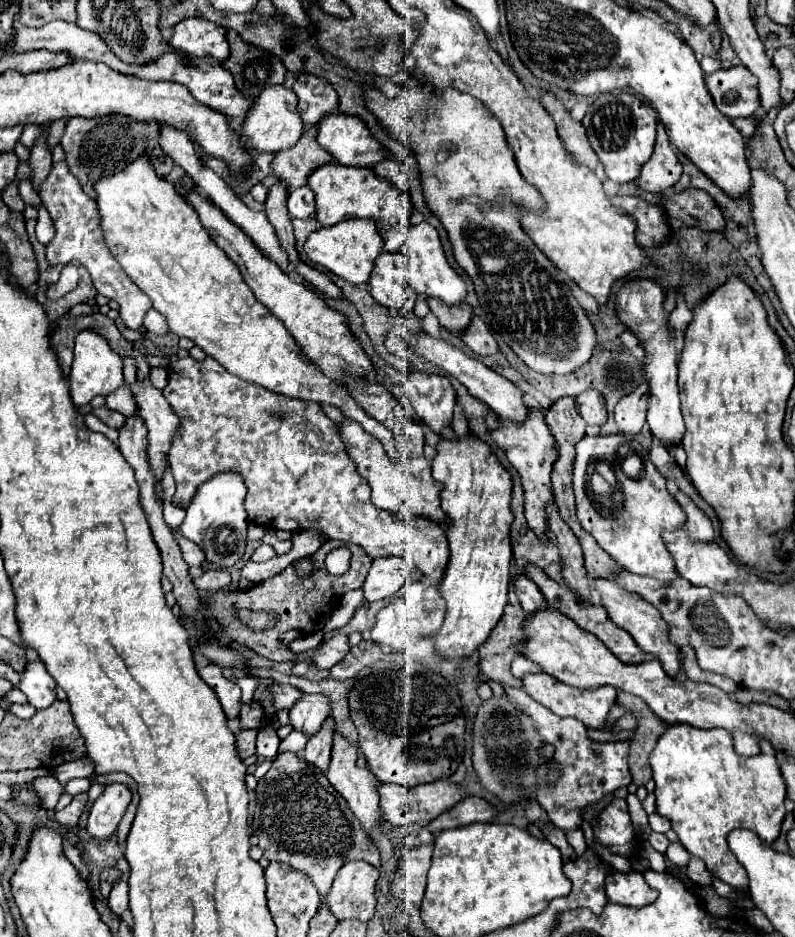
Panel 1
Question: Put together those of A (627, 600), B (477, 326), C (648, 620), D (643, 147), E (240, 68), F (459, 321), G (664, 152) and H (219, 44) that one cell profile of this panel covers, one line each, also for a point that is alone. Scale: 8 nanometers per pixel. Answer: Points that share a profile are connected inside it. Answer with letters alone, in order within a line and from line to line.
A C
B
D
E
F
G
H

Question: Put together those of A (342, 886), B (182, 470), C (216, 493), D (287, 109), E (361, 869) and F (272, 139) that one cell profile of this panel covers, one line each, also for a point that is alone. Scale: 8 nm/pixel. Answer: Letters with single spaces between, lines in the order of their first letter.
A E
B
C
D F

